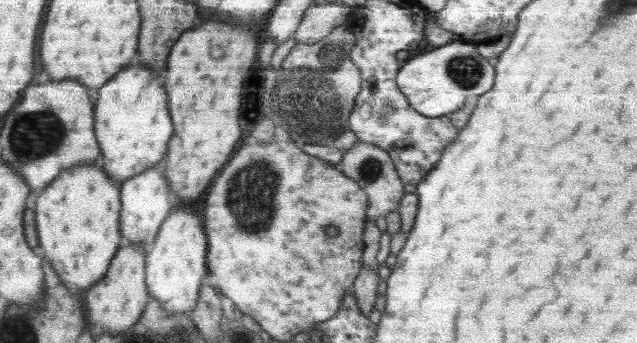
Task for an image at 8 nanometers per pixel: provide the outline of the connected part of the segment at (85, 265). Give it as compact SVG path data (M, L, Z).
M99 161L82 166L72 166L60 172L46 190L42 190L36 199L36 230L40 248L44 250L44 258L50 262L52 270L58 274L60 282L72 292L83 297L90 286L102 280L114 254L120 250L124 239L120 232L120 185L112 180Z

